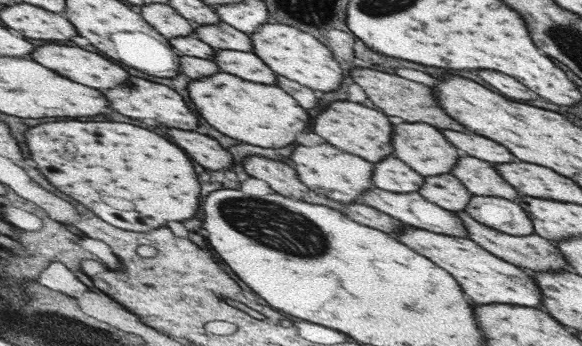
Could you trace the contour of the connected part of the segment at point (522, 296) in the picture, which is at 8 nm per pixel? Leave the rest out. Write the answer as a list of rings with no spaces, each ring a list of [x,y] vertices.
[[[404,227],[398,234],[391,234],[392,238],[398,239],[402,244],[410,246],[412,250],[418,250],[418,254],[430,258],[436,266],[442,266],[448,274],[456,278],[462,292],[470,296],[476,304],[518,304],[518,306],[532,306],[540,308],[542,296],[534,280],[524,274],[520,268],[492,256],[484,248],[480,248],[476,242],[468,237],[437,234],[435,232],[416,228]]]

